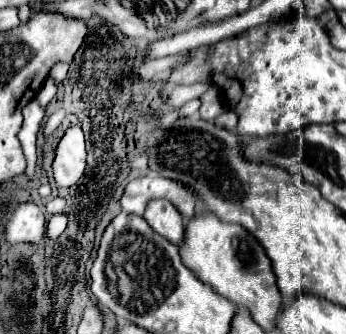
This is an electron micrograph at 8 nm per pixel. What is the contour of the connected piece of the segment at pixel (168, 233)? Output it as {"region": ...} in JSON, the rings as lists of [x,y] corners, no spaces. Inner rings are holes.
{"region":[[[151,201],[145,211],[145,221],[151,225],[151,229],[155,229],[161,237],[167,237],[167,241],[171,241],[173,245],[183,245],[185,221],[183,215],[177,209],[173,209],[169,201]]]}

